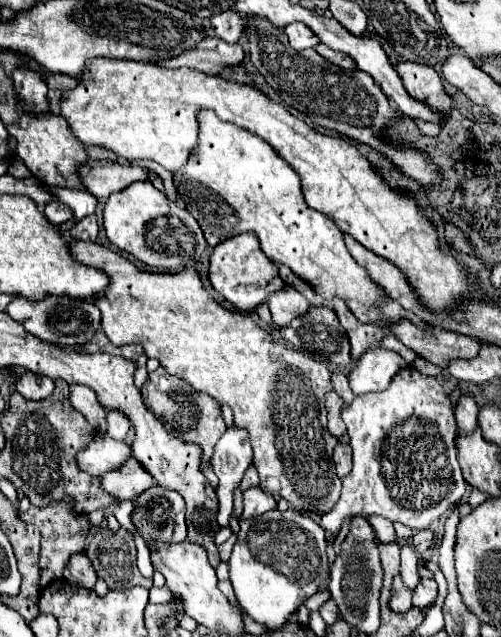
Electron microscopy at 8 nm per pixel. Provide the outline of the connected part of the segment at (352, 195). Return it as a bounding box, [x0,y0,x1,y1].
[60,58,478,312]

